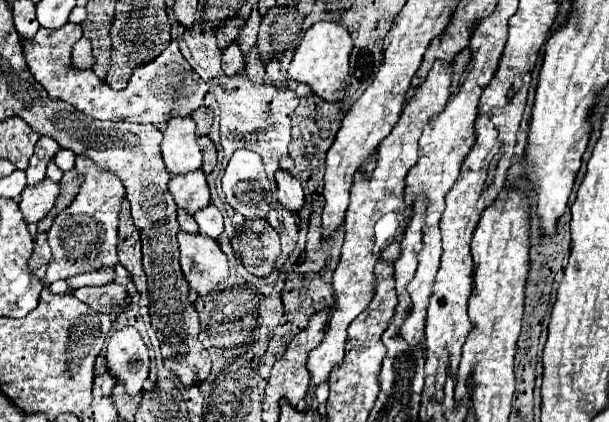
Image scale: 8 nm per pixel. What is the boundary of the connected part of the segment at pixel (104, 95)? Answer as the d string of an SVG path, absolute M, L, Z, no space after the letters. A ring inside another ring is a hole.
M66 23L60 29L40 27L32 41L22 41L24 57L32 77L48 91L50 97L62 99L74 105L78 111L92 119L110 119L110 121L130 121L130 123L166 123L174 115L186 117L198 107L208 93L206 81L192 71L188 61L182 57L178 43L172 41L154 61L140 65L132 71L130 81L124 89L114 91L104 81L96 79L94 71L76 71L70 69L70 55L74 43L82 37L82 27L76 23ZM178 71L178 73L176 73ZM154 89L154 91L152 91Z

